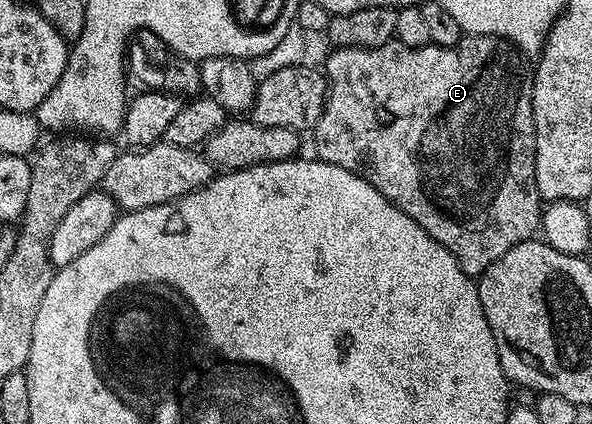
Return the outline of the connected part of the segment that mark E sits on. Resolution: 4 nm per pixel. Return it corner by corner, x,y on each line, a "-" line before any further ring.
464,34
459,42
451,47
410,47
398,41
392,41
380,47
335,47
327,59
325,78
327,80
327,100
323,112
313,128
315,135
314,154
329,165
349,169
366,183
371,183
397,209
404,211
433,241
440,243
461,265
466,275
482,275
497,257
505,257
513,245
521,245
527,239
536,238
541,227
544,208
541,206
537,177
535,176
535,122
533,121
533,97
531,85
533,71
528,60
518,47
507,39
498,39
495,35

